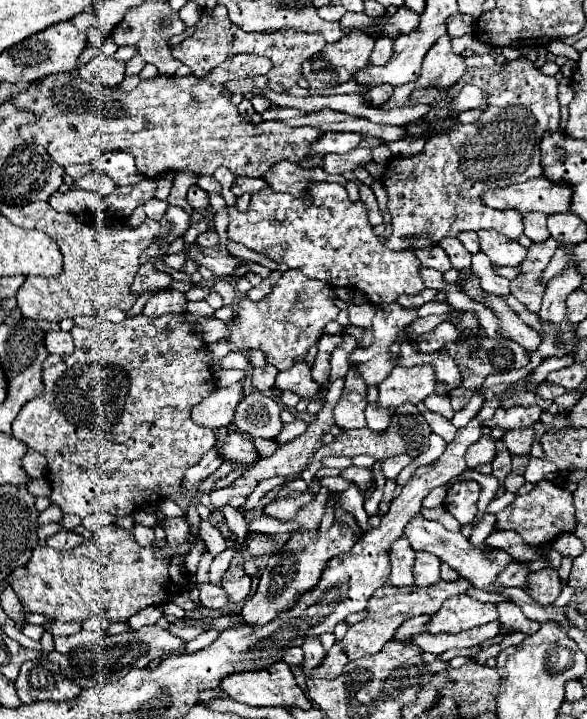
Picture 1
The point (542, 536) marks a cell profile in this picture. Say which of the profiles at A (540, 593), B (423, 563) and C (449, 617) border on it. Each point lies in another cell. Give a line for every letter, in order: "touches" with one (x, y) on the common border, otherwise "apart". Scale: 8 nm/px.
A: apart
B: apart
C: apart

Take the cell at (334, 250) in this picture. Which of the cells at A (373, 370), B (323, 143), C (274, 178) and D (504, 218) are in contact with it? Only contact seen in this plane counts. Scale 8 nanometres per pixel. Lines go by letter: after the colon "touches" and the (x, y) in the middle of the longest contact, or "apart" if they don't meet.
A: apart
B: apart
C: touches (322, 180)
D: touches (397, 249)

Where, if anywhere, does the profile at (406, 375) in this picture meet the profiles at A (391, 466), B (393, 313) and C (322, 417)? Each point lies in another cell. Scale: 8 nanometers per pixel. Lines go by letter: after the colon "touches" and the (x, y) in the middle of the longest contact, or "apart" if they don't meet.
A: apart
B: apart
C: apart

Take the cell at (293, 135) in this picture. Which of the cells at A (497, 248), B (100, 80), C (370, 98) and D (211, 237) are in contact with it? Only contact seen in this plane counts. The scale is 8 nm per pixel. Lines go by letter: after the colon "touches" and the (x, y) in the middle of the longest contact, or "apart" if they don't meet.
A: apart
B: touches (102, 88)
C: apart
D: apart

